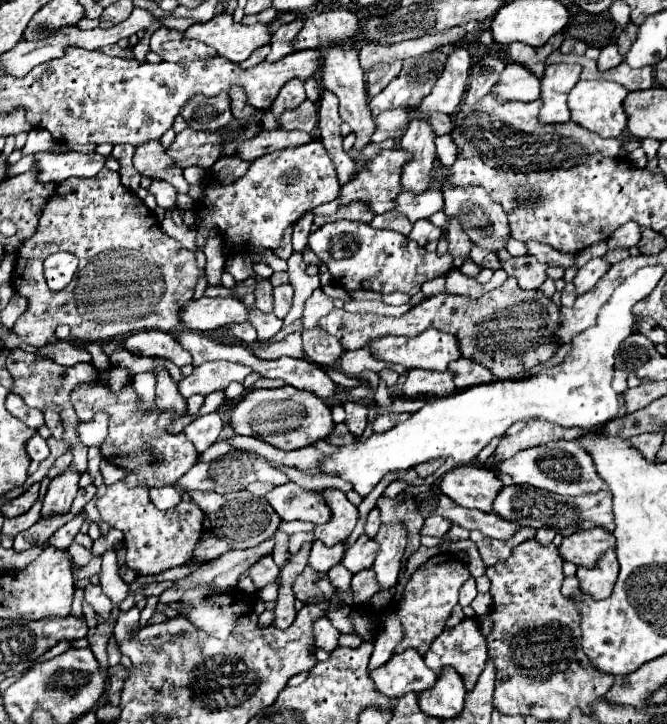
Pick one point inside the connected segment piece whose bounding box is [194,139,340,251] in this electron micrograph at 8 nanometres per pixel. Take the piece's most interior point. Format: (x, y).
(279, 188)

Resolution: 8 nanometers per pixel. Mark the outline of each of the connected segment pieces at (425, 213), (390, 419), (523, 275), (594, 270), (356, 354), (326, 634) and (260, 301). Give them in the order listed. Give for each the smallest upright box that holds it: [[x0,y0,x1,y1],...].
[[394,183,444,223],[374,413,410,433],[498,249,546,289],[574,257,610,295],[338,347,406,375],[314,617,340,651],[254,279,272,313]]

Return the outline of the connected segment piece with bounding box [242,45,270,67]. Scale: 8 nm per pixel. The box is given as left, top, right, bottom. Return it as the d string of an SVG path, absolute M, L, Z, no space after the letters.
M262 45L262 47L258 47L242 65L246 65L246 67L252 67L252 65L256 65L256 63L262 63L264 61L264 57L266 57L266 53L270 51L270 45Z

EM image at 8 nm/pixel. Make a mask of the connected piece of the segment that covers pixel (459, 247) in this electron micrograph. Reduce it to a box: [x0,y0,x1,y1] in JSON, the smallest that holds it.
[446,217,472,267]

